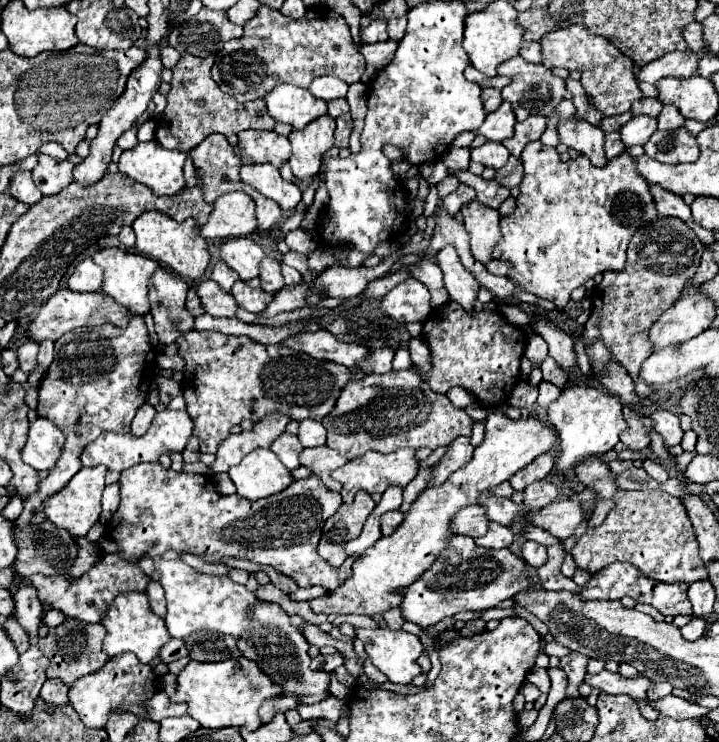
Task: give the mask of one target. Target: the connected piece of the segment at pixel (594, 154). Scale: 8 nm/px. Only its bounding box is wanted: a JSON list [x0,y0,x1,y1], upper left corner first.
[557,118,609,166]

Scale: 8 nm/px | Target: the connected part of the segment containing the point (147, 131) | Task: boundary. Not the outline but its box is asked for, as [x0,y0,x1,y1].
[137,120,155,142]

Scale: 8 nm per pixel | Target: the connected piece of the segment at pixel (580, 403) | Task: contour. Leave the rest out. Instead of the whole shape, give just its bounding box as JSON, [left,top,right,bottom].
[547,386,627,472]

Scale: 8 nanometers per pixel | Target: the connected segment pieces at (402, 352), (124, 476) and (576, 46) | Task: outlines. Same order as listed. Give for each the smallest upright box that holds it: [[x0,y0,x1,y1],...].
[[393,348,413,370],[25,462,360,622],[541,24,643,116]]

